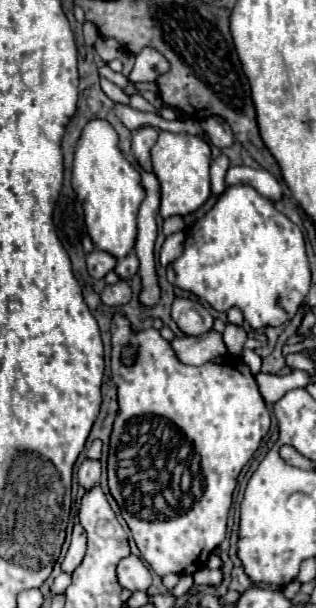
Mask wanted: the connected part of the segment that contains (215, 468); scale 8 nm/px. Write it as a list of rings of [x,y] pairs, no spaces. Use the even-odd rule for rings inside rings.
[[[126,314],[112,316],[112,380],[118,390],[118,416],[110,434],[108,486],[120,506],[120,514],[134,534],[136,546],[158,574],[194,574],[226,538],[226,518],[238,474],[258,450],[268,428],[270,412],[242,358],[226,354],[202,366],[182,364],[158,330],[134,332]],[[126,344],[138,348],[134,366],[122,366],[120,352]]]

